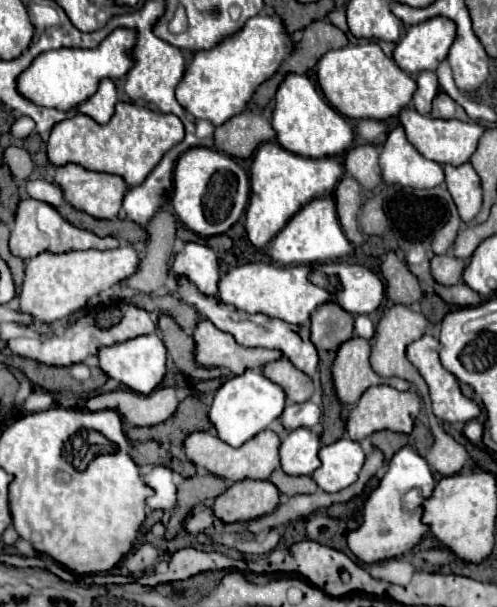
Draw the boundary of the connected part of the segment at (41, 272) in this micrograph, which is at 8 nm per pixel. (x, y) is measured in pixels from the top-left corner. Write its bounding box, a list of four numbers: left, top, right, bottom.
[20,245,140,323]

